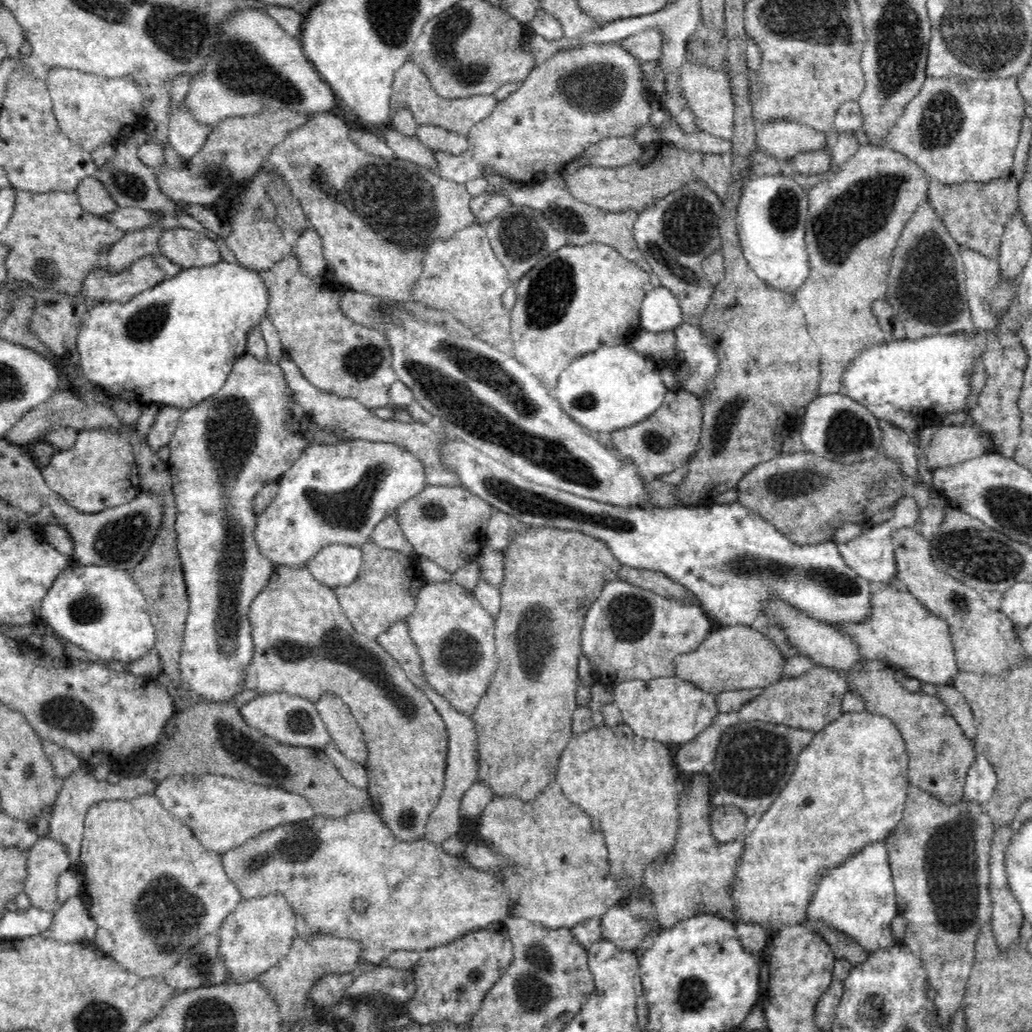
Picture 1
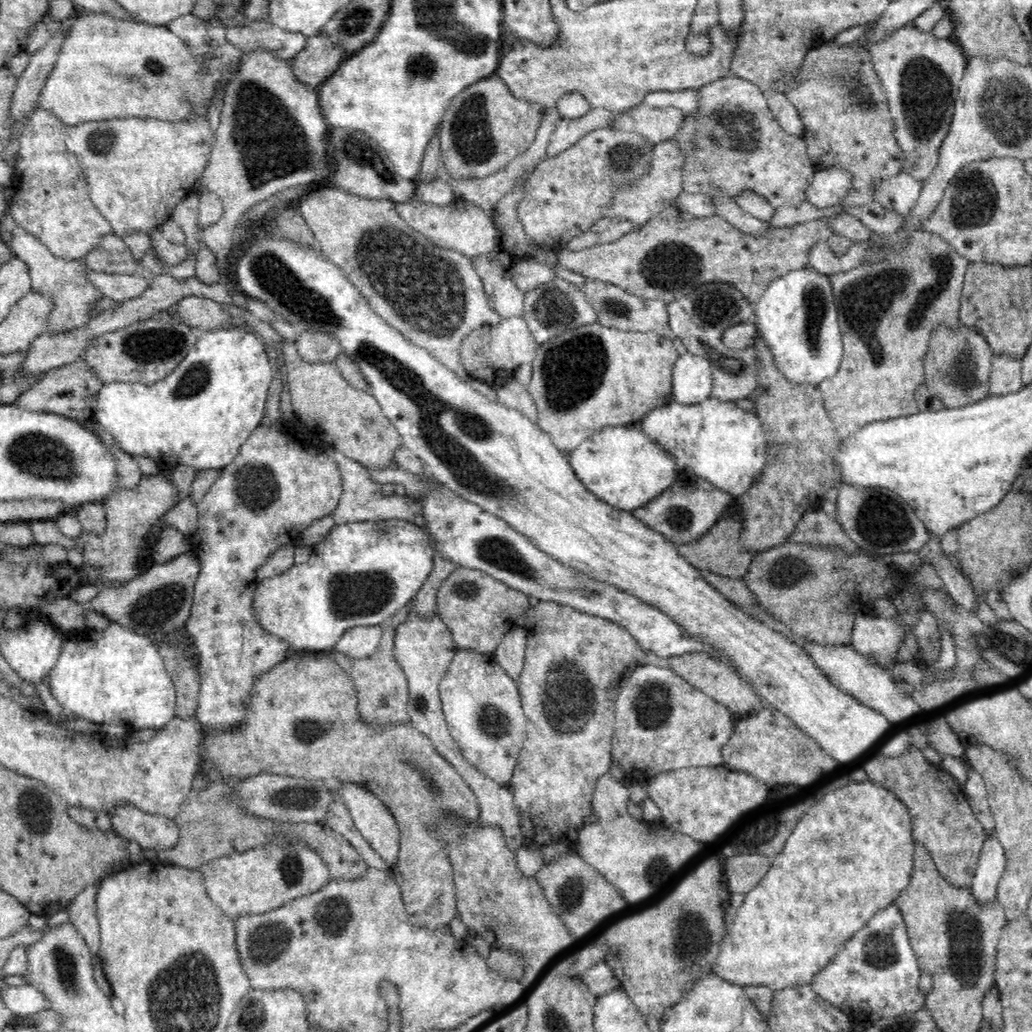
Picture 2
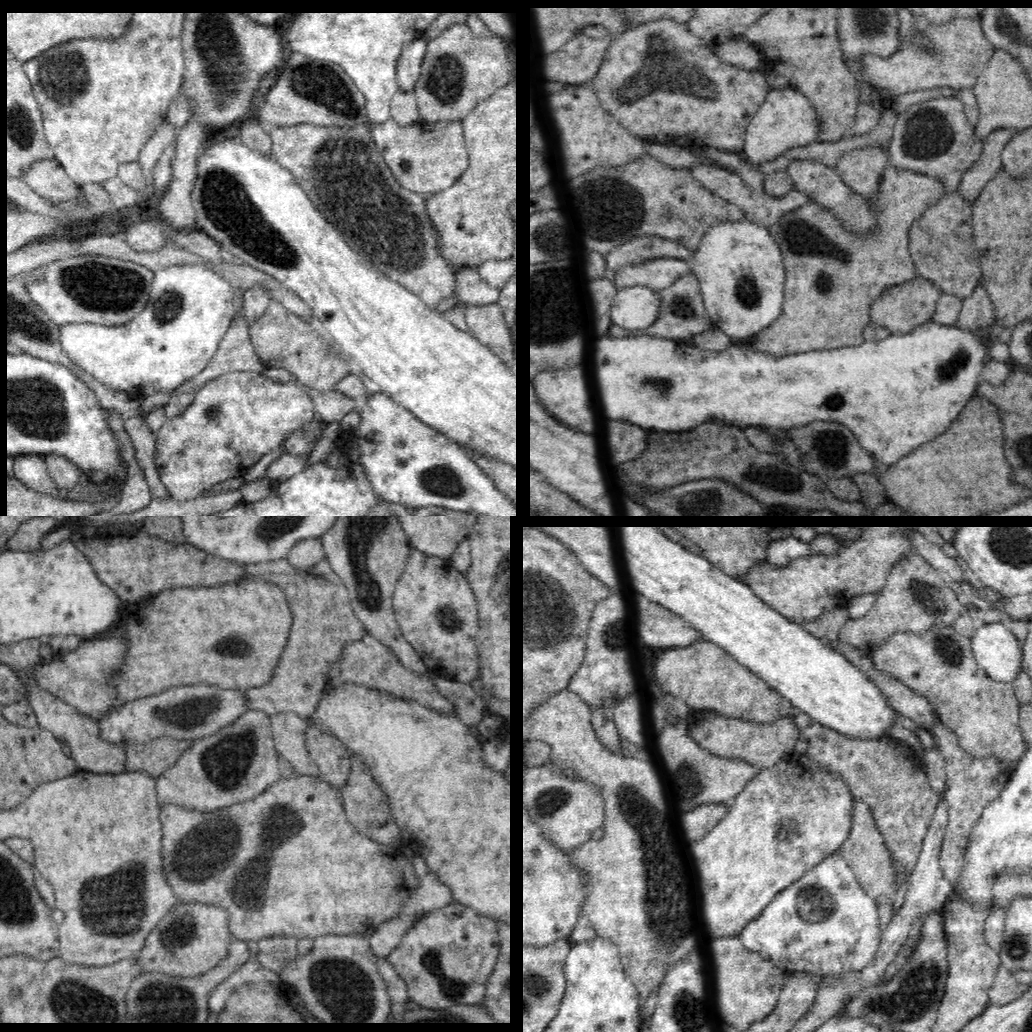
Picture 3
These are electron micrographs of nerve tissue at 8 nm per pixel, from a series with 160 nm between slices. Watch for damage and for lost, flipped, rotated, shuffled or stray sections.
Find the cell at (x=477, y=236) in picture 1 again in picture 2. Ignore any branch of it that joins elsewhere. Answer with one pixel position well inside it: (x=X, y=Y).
(x=491, y=354)

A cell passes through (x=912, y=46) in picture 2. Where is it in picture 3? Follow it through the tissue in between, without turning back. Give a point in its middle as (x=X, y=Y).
(x=869, y=26)

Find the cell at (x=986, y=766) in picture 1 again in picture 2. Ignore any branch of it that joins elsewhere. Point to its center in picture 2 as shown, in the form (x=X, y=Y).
(x=992, y=865)

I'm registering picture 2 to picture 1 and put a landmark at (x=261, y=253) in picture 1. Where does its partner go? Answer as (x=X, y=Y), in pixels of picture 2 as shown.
(x=281, y=321)

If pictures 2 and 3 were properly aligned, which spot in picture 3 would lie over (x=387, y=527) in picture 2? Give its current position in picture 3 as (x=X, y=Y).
(x=344, y=458)

